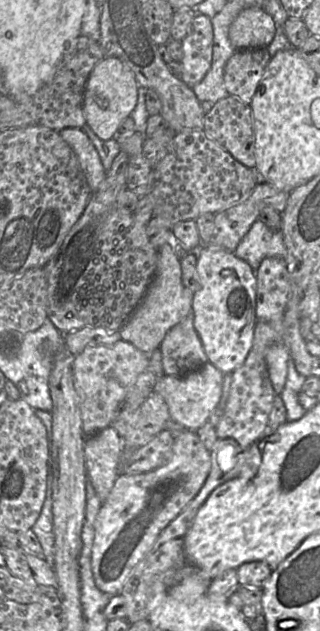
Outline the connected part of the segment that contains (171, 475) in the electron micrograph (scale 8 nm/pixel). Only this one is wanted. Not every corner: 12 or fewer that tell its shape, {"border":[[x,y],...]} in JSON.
{"border":[[197,433],[118,475],[94,522],[98,589],[121,592],[211,469]]}

